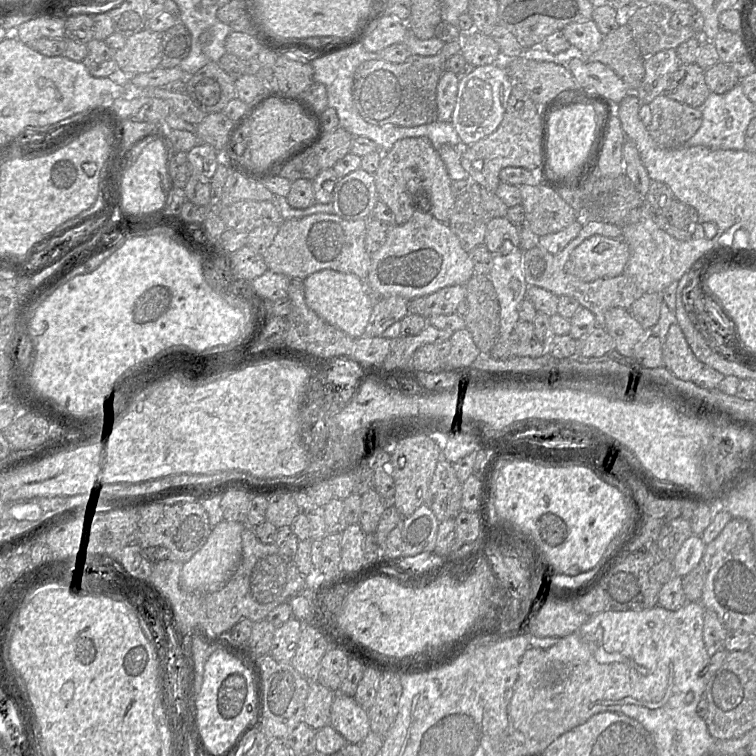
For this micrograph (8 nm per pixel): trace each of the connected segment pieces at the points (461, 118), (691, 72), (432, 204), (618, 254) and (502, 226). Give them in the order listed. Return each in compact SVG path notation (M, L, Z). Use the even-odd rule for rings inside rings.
M502 63L475 67L459 81L451 123L461 141L461 147L470 146L493 133L501 124L514 81Z
M681 64L664 92L669 98L699 108L711 93L705 70L698 64Z
M410 137L398 140L389 151L382 153L374 180L379 200L391 209L395 224L405 224L419 210L418 197L422 193L426 194L429 204L421 211L427 211L440 222L448 224L456 200L451 191L452 179L439 151L428 138ZM411 202L415 202L416 209L410 210Z
M593 235L571 253L565 271L584 281L621 275L629 260L630 251L622 238Z
M506 217L492 218L486 227L484 245L493 254L508 254L520 247L520 238Z

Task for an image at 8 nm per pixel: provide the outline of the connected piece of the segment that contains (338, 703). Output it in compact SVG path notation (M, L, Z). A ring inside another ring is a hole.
M335 693L330 712L330 725L347 743L360 744L370 733L367 709L360 706L354 696Z

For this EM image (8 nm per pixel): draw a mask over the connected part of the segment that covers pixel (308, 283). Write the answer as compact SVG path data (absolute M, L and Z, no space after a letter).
M323 269L310 274L303 282L306 304L317 315L354 339L365 335L374 299L358 276L333 269Z

